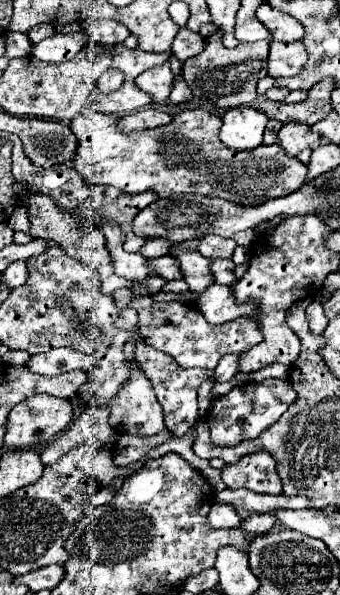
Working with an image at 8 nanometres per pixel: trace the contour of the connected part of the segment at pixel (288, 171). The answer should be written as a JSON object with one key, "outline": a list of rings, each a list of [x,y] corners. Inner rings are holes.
{"outline":[[[185,110],[167,126],[129,134],[117,132],[118,121],[119,116],[81,112],[68,122],[77,136],[73,168],[91,184],[115,186],[131,194],[153,188],[161,198],[177,192],[199,192],[255,206],[299,190],[307,176],[307,166],[297,158],[285,156],[277,144],[261,144],[249,152],[221,150],[221,118],[207,110]],[[217,186],[223,188],[223,192],[217,192]]]}

